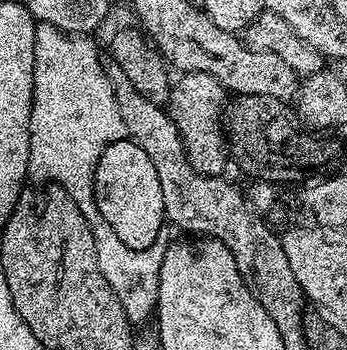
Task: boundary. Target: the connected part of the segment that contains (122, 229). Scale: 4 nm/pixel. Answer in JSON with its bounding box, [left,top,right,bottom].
[94,141,166,249]

